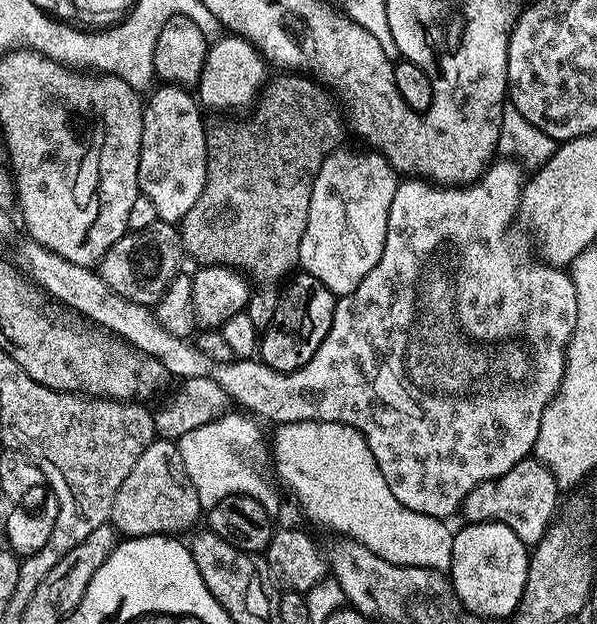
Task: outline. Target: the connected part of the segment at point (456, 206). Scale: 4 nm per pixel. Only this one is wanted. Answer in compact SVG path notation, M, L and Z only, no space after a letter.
M503 158L492 163L487 171L475 181L474 184L466 186L436 186L422 178L407 178L400 183L399 189L393 194L393 202L389 206L389 222L387 223L387 237L385 238L385 250L381 250L381 258L369 274L348 296L338 297L335 301L335 313L329 334L317 346L313 358L305 366L301 366L292 372L278 372L264 364L258 358L249 360L232 359L232 364L218 364L210 360L210 355L197 350L194 343L177 338L177 334L169 334L167 330L161 330L155 321L152 309L145 304L129 302L121 298L110 286L99 276L94 267L86 268L77 266L57 254L53 254L47 248L37 243L27 242L23 248L23 256L36 282L55 299L60 300L67 308L88 316L95 325L108 333L114 334L125 341L137 353L153 357L161 366L165 366L168 377L201 378L208 376L219 383L226 390L236 405L243 405L259 416L272 420L272 425L288 424L289 422L305 422L306 420L324 420L325 422L337 422L348 424L357 429L367 440L369 450L373 450L373 458L397 502L404 504L409 510L426 516L438 516L440 518L451 518L463 507L463 500L477 486L486 480L496 480L501 474L513 470L517 462L528 459L532 455L532 448L537 442L537 432L541 427L541 416L545 412L555 392L559 390L559 382L563 377L563 362L567 352L567 343L571 341L571 335L575 329L577 320L577 290L573 286L570 275L564 269L553 268L550 264L540 262L538 259L530 260L527 256L518 256L515 252L507 249L507 226L516 217L519 208L519 193L521 191L521 179L519 180L520 167L512 161Z

